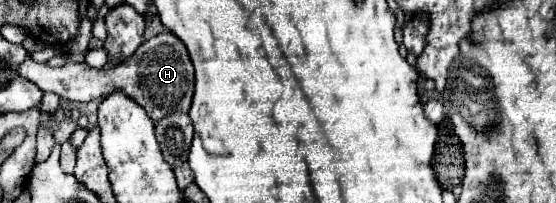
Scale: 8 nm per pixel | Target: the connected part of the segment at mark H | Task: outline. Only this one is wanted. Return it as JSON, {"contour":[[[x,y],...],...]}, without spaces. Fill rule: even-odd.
{"contour":[[[162,33],[142,43],[132,57],[112,69],[92,69],[84,63],[68,61],[62,67],[50,67],[48,63],[36,63],[30,57],[18,67],[18,75],[36,83],[42,91],[52,91],[68,101],[92,101],[108,97],[112,91],[122,91],[146,109],[152,121],[158,121],[174,111],[188,111],[194,93],[194,67],[188,57],[186,45],[174,33]]]}

